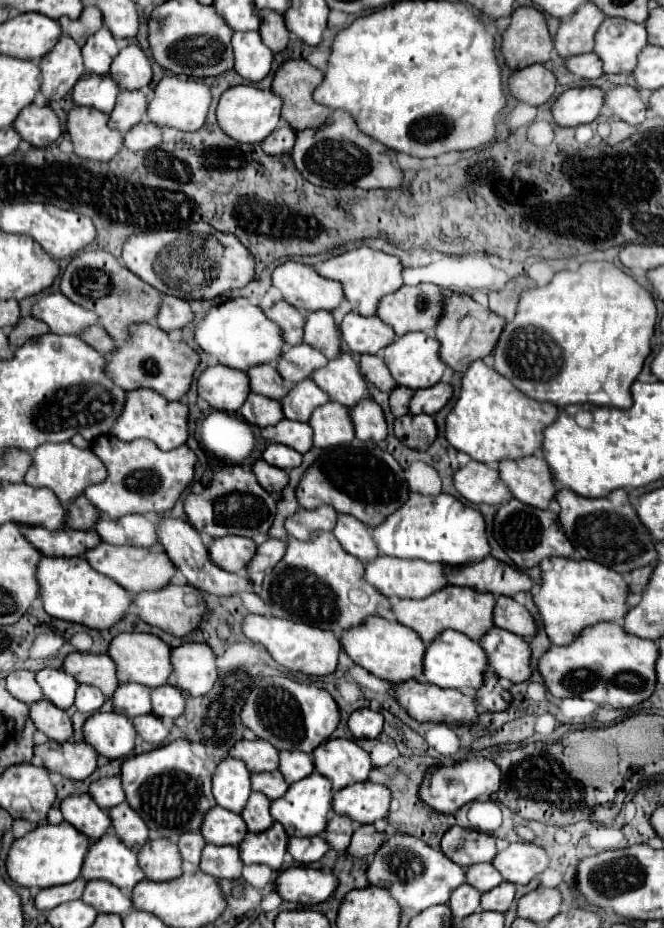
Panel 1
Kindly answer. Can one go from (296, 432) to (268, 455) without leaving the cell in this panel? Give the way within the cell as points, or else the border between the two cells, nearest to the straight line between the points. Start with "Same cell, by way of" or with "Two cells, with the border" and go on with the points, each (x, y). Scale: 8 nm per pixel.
Two cells, with the border (267, 444), (278, 443), (281, 445), (286, 445), (287, 447), (291, 447), (291, 449), (294, 449), (295, 451), (298, 451), (299, 453), (303, 454)

